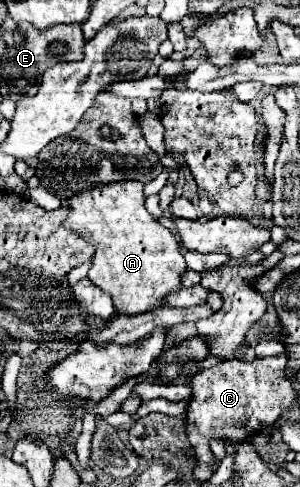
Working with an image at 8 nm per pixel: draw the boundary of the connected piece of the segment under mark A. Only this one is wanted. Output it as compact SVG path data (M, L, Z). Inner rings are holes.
M126 181L126 183L110 183L102 187L94 187L90 191L84 191L82 195L76 195L74 199L68 199L66 205L72 207L70 215L64 221L64 227L78 233L82 239L90 241L96 249L92 257L92 267L88 271L88 279L100 287L102 291L112 295L114 309L118 315L140 315L158 307L164 307L166 295L172 291L178 291L183 287L181 274L186 270L186 262L176 237L170 229L162 227L146 209L144 209L144 185L138 181Z

